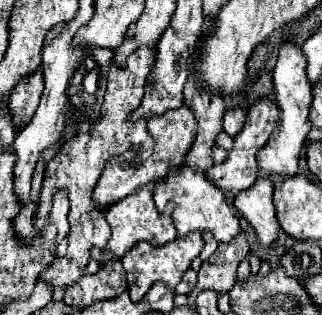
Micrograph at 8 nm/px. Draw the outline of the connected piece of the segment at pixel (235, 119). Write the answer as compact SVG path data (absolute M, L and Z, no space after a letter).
M228 108L226 114L224 114L224 132L230 134L230 136L236 136L242 126L244 126L244 120L246 120L246 110L244 108Z

